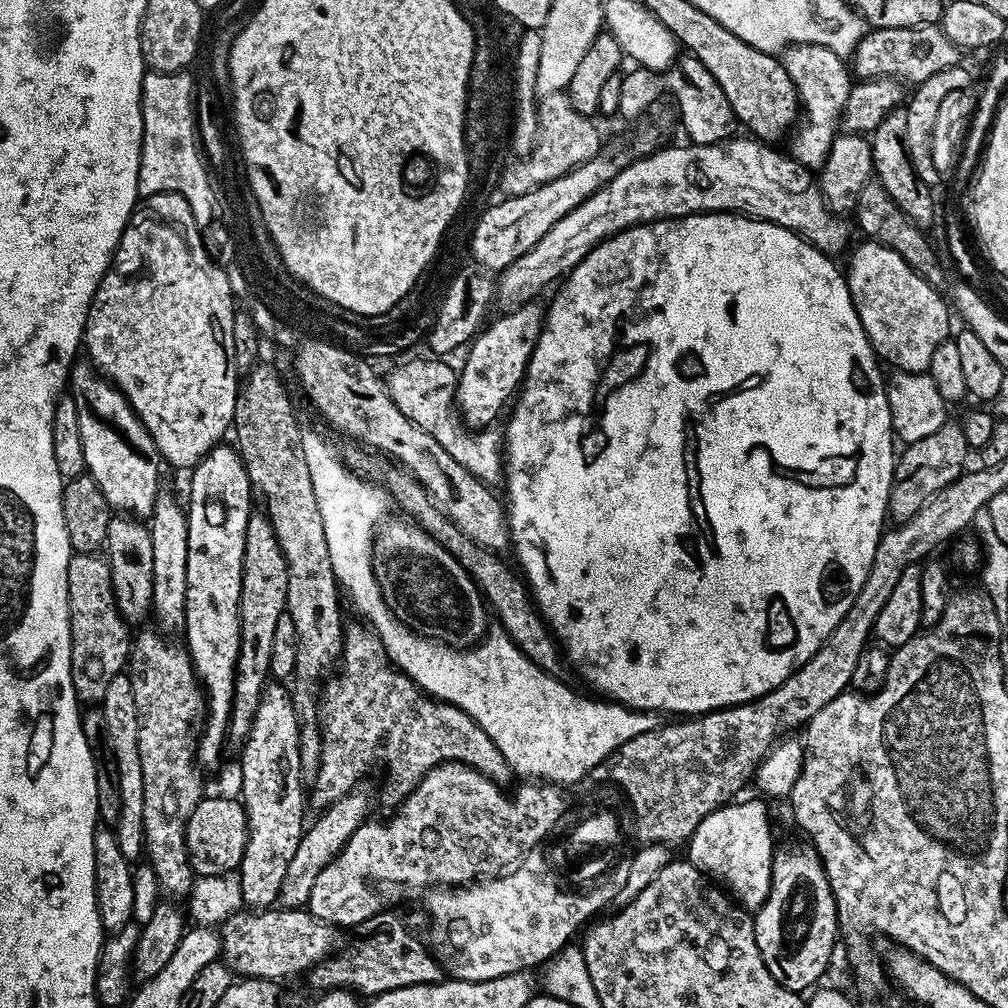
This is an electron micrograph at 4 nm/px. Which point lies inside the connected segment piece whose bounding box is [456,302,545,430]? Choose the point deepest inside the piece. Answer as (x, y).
(492, 373)

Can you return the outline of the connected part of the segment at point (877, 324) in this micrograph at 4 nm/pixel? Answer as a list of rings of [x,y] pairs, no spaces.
[[[865,239],[864,244],[860,244],[856,249],[853,247],[851,249],[852,257],[848,260],[848,268],[846,267],[846,279],[848,281],[848,289],[852,295],[852,305],[854,310],[858,314],[858,318],[862,322],[864,327],[865,334],[868,335],[868,341],[872,344],[872,351],[876,353],[877,357],[885,365],[893,364],[891,367],[893,369],[902,371],[902,372],[921,372],[927,373],[928,367],[930,366],[930,358],[934,358],[934,350],[938,350],[938,346],[943,340],[949,339],[950,332],[948,332],[948,308],[949,305],[946,303],[944,305],[944,300],[939,295],[941,294],[937,289],[934,289],[930,286],[930,282],[926,282],[918,273],[914,271],[911,266],[905,260],[902,259],[898,254],[894,254],[894,250],[890,250],[886,246],[877,244],[876,241]]]

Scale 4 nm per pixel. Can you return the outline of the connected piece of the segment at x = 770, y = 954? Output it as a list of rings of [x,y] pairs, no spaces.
[[[803,843],[775,849],[768,897],[754,912],[756,941],[766,970],[770,970],[786,990],[801,994],[816,986],[811,984],[819,982],[820,975],[828,968],[836,940],[838,944],[836,899],[830,890],[824,864],[811,843]]]

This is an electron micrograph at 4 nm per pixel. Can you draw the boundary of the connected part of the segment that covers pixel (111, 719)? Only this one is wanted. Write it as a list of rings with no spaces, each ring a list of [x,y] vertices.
[[[127,674],[118,675],[110,681],[102,701],[103,708],[108,744],[112,747],[113,758],[116,759],[116,784],[120,787],[120,817],[114,823],[116,841],[124,857],[130,862],[136,862],[141,859],[144,851],[142,758],[138,758],[138,706],[134,706],[132,683]]]

